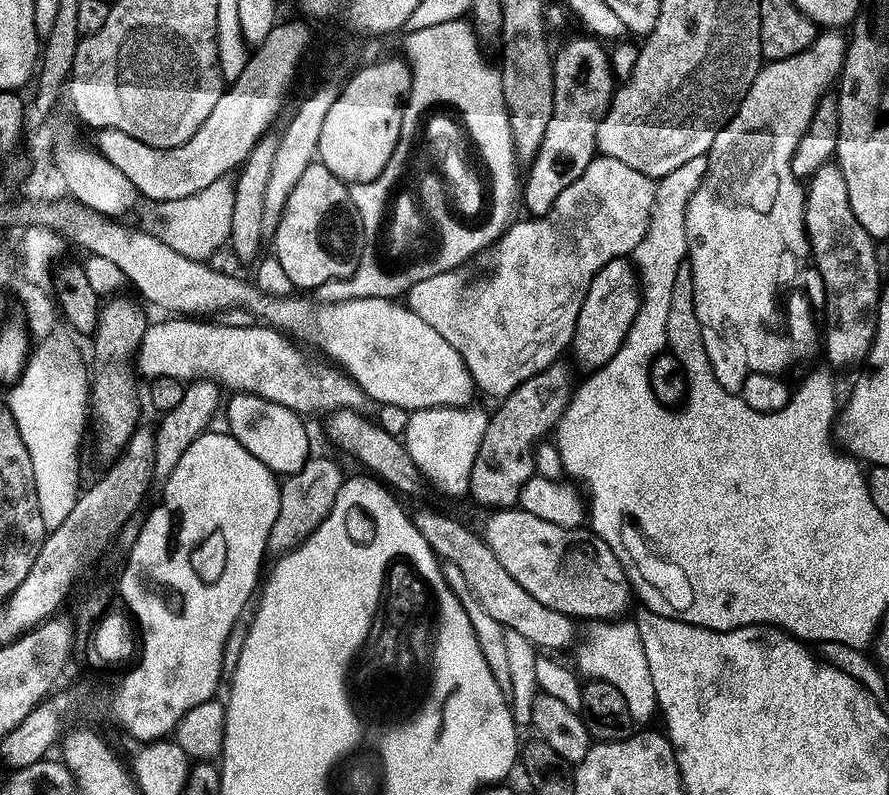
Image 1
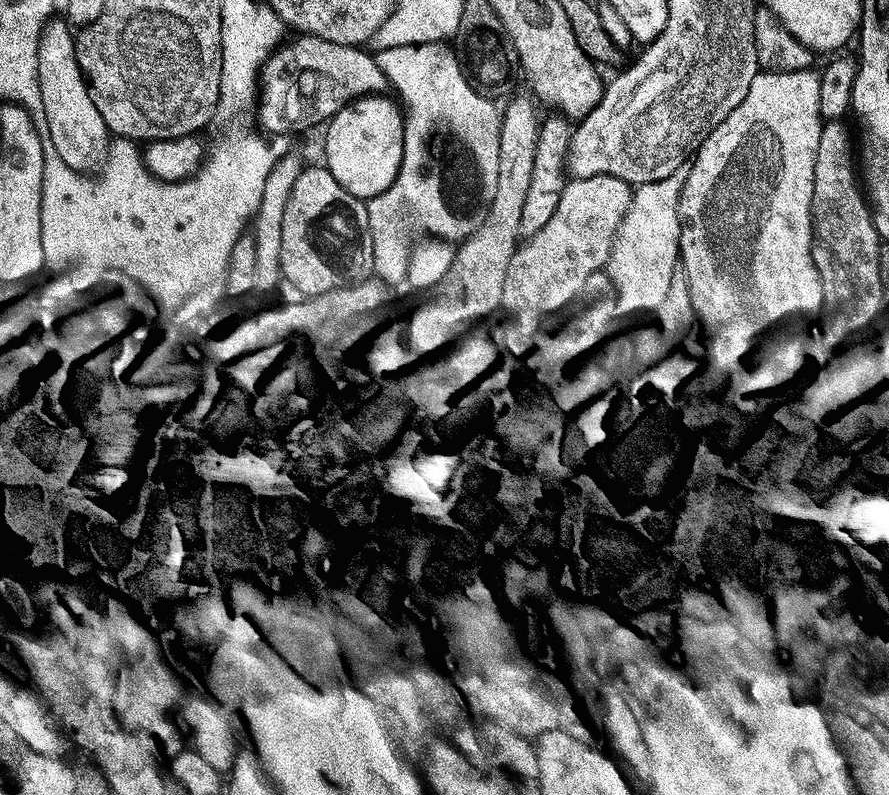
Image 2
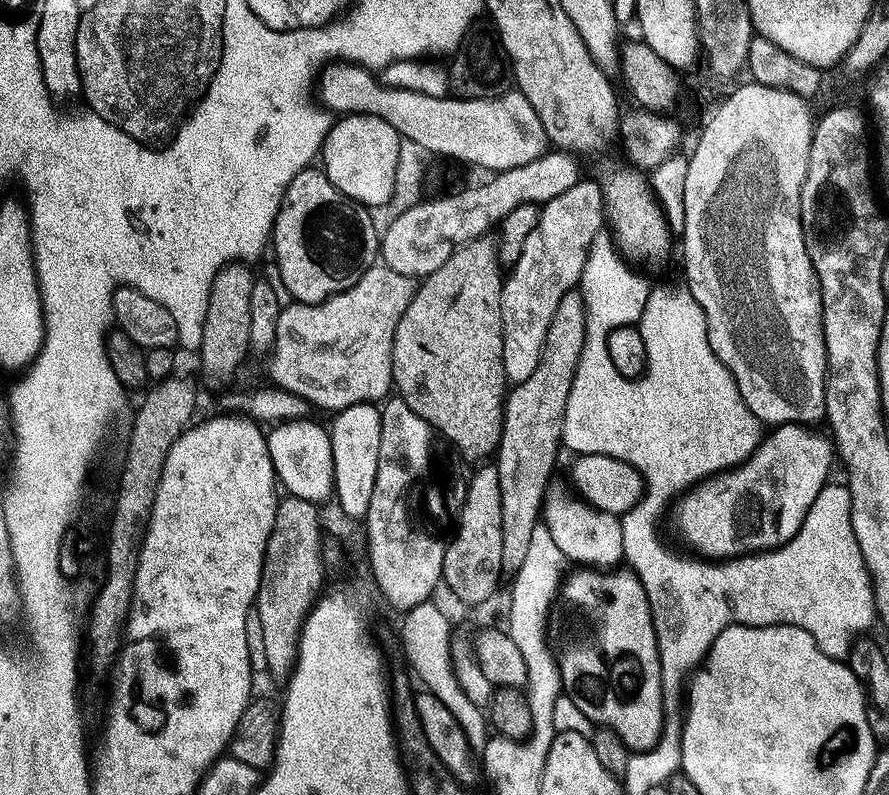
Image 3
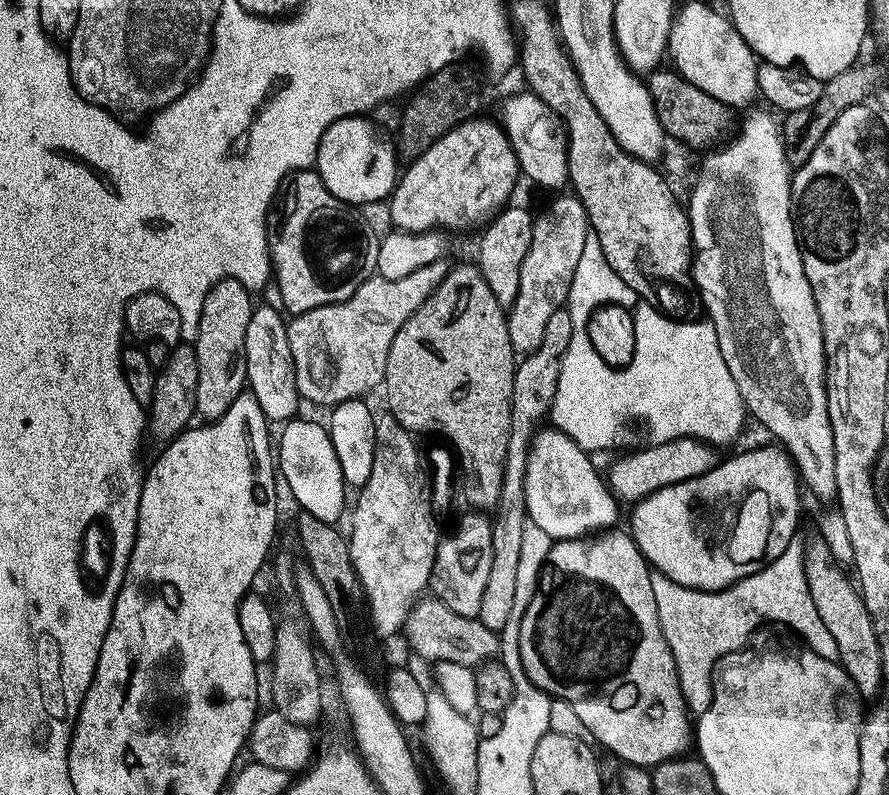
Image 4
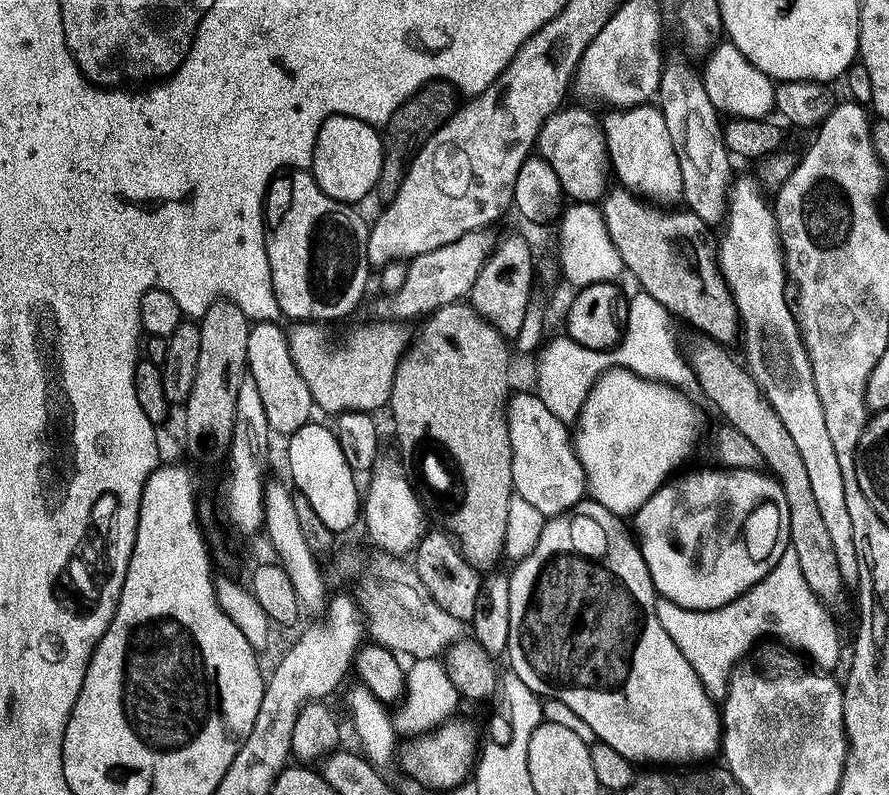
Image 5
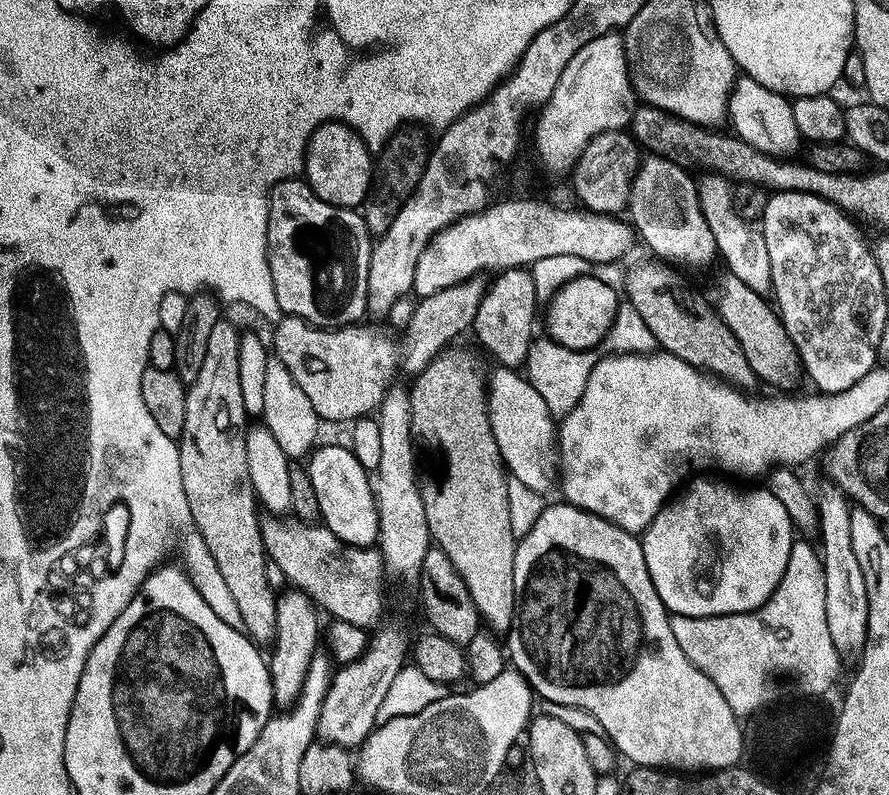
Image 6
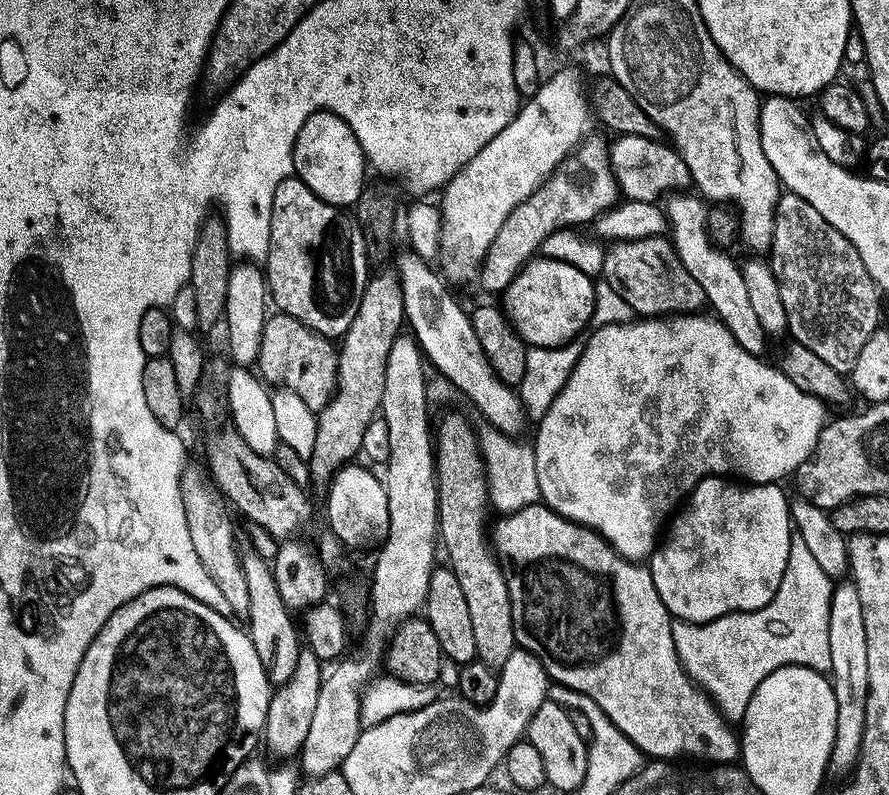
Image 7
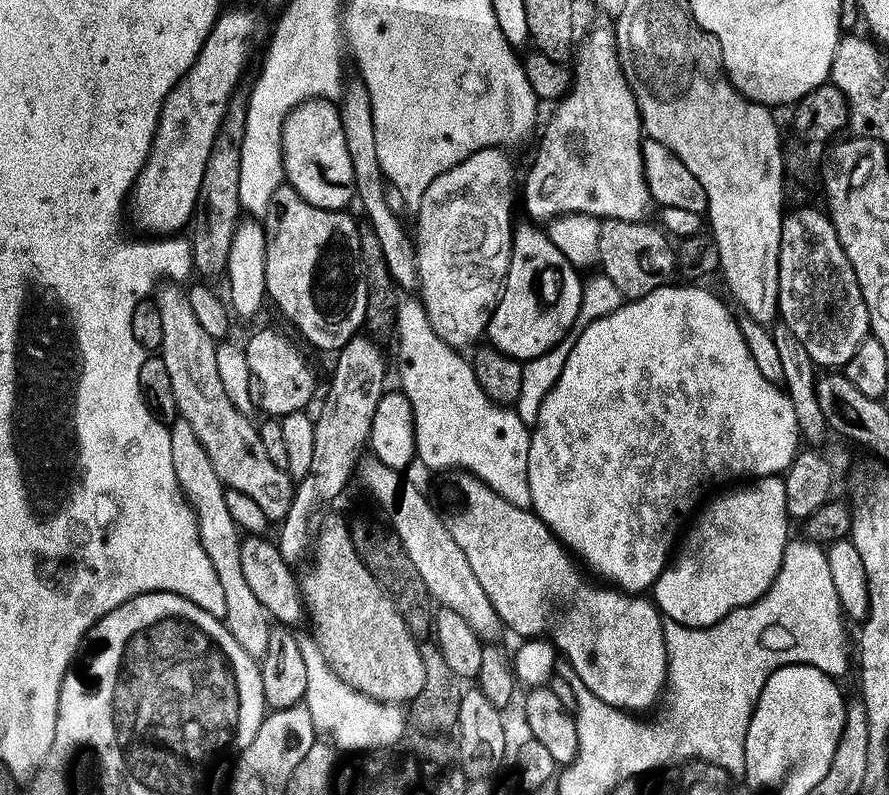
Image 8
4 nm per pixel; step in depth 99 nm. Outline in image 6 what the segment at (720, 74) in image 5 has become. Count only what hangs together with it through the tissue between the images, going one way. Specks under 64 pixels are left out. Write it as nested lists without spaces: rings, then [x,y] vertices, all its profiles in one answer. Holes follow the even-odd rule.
[[[746,75],[737,79],[728,96],[728,120],[735,135],[771,156],[791,157],[796,154],[792,152],[798,151],[802,143],[798,125],[794,122],[792,100],[774,90],[766,90],[766,86],[754,82],[754,78]]]

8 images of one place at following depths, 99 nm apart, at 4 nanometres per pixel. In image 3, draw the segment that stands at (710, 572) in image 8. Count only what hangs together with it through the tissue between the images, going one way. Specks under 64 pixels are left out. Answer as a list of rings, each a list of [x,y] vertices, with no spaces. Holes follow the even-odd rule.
[[[778,424],[778,425],[775,425],[775,427],[773,427],[771,429],[771,431],[769,431],[772,433],[770,433],[769,436],[767,433],[767,435],[765,435],[763,437],[763,439],[761,439],[760,444],[755,448],[755,450],[753,450],[753,452],[751,452],[750,455],[748,455],[748,459],[746,459],[742,463],[736,465],[735,468],[730,468],[726,472],[717,472],[715,476],[709,476],[708,479],[700,481],[699,484],[689,488],[687,492],[683,493],[683,495],[681,495],[679,497],[679,499],[677,499],[675,501],[674,512],[675,512],[675,508],[676,508],[676,528],[678,531],[680,531],[681,538],[684,539],[685,542],[688,543],[689,546],[692,547],[694,551],[696,551],[693,553],[699,554],[701,557],[707,558],[713,562],[719,562],[721,560],[735,558],[737,556],[747,556],[747,555],[754,553],[754,552],[766,552],[770,548],[779,548],[781,544],[785,544],[785,542],[787,540],[789,540],[790,538],[794,538],[794,534],[802,526],[802,522],[806,518],[806,514],[810,510],[810,506],[814,506],[814,498],[818,498],[818,494],[820,493],[820,491],[822,491],[824,489],[825,484],[829,483],[831,476],[828,476],[828,475],[830,475],[832,472],[832,460],[833,460],[833,464],[834,464],[834,444],[833,444],[833,441],[831,439],[829,439],[829,437],[827,435],[825,435],[825,437],[824,437],[822,433],[812,432],[812,431],[816,431],[816,430],[809,430],[807,427],[805,427],[805,425],[802,425],[802,424]]]

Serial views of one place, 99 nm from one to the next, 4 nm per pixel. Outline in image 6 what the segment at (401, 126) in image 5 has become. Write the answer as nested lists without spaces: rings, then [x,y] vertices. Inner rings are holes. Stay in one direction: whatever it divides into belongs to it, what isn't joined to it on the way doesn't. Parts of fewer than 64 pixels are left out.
[[[402,126],[389,136],[383,148],[375,153],[372,166],[372,181],[368,183],[368,192],[364,196],[362,215],[368,228],[369,237],[378,238],[386,230],[390,230],[390,222],[398,218],[398,210],[410,197],[412,191],[424,173],[428,161],[430,140],[424,137],[425,129],[420,126]]]

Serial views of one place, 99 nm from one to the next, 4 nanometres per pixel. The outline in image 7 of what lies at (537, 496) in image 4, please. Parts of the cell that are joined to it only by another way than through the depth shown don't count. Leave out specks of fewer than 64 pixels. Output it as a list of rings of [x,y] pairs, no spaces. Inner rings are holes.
[[[406,250],[400,258],[397,257],[396,273],[400,279],[403,294],[404,317],[411,332],[419,345],[425,359],[438,370],[441,377],[452,383],[455,389],[469,398],[476,406],[477,410],[489,421],[488,424],[500,432],[516,436],[528,424],[527,412],[523,408],[519,393],[509,384],[504,384],[490,367],[485,351],[482,350],[482,344],[478,341],[478,336],[474,332],[471,315],[452,299],[448,292],[445,279],[431,269],[432,266],[421,259],[416,252]]]

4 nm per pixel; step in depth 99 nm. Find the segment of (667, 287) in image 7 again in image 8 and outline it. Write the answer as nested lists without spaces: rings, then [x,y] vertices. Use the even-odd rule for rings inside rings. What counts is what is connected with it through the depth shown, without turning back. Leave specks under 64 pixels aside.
[[[632,226],[601,227],[598,238],[598,264],[601,264],[603,275],[614,282],[619,292],[628,298],[639,298],[661,287],[669,279],[676,256],[672,253],[669,237],[659,227],[628,228]]]

